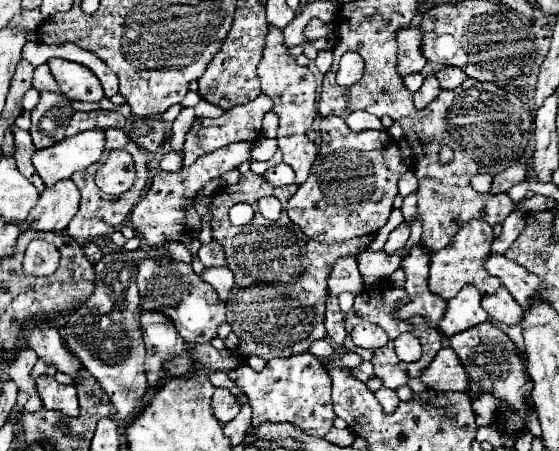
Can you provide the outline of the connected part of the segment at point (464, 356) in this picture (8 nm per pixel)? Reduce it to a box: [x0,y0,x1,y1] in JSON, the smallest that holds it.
[450,321,534,435]

